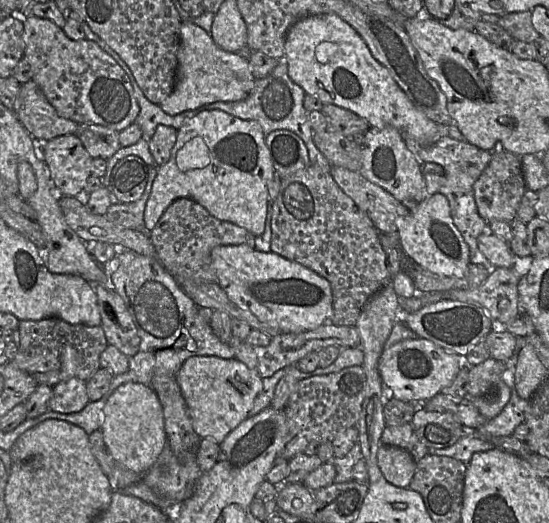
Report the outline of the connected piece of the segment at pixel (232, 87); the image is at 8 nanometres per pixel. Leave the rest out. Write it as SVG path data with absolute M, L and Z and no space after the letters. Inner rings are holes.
M192 21L181 22L177 61L174 89L159 105L168 115L176 115L217 101L240 101L245 99L254 87L255 78L248 58L221 49L215 44L210 33Z

